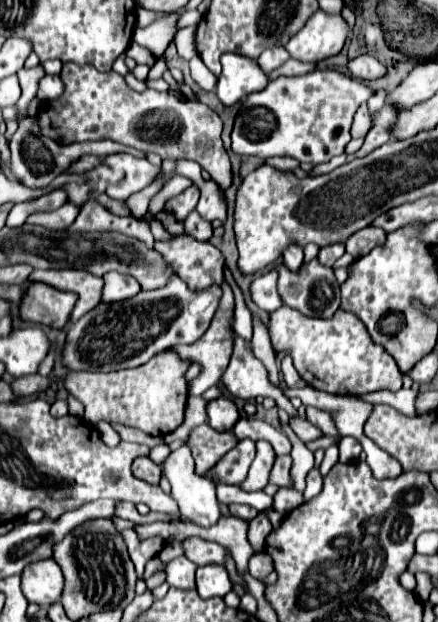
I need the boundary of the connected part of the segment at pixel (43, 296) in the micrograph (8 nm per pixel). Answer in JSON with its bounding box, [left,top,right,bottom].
[20,283,76,329]

